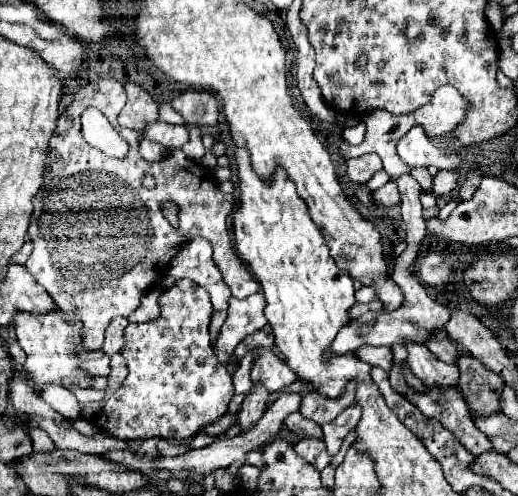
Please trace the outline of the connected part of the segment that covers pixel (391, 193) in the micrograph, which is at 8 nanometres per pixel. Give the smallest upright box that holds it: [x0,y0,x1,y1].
[372,181,400,205]

